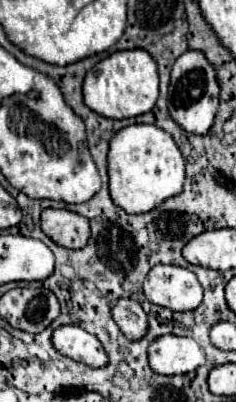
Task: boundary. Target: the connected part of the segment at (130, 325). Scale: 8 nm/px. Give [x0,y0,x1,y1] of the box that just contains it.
[113,300,149,342]

